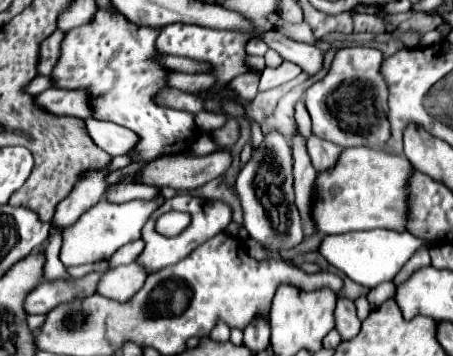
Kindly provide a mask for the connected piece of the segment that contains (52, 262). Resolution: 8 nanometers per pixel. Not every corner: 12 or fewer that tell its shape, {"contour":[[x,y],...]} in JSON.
{"contour":[[51,229],[47,239],[45,279],[69,277],[59,261],[61,233]]}

